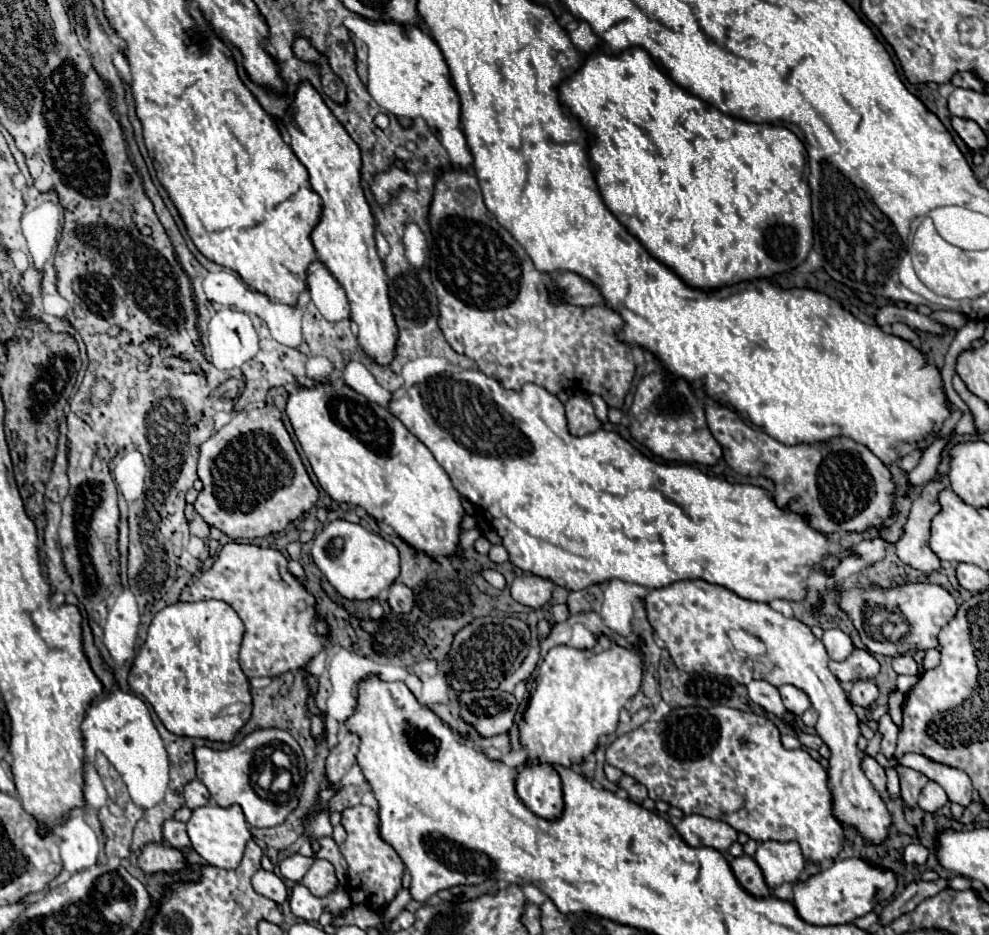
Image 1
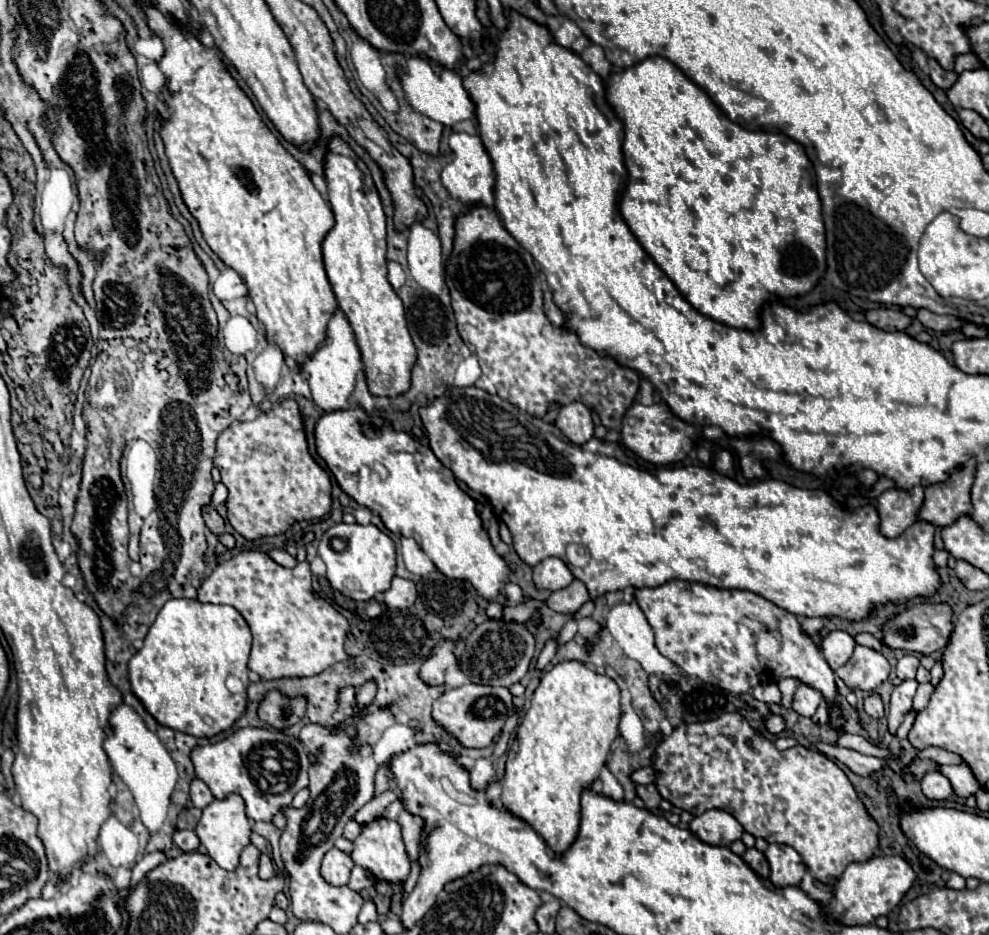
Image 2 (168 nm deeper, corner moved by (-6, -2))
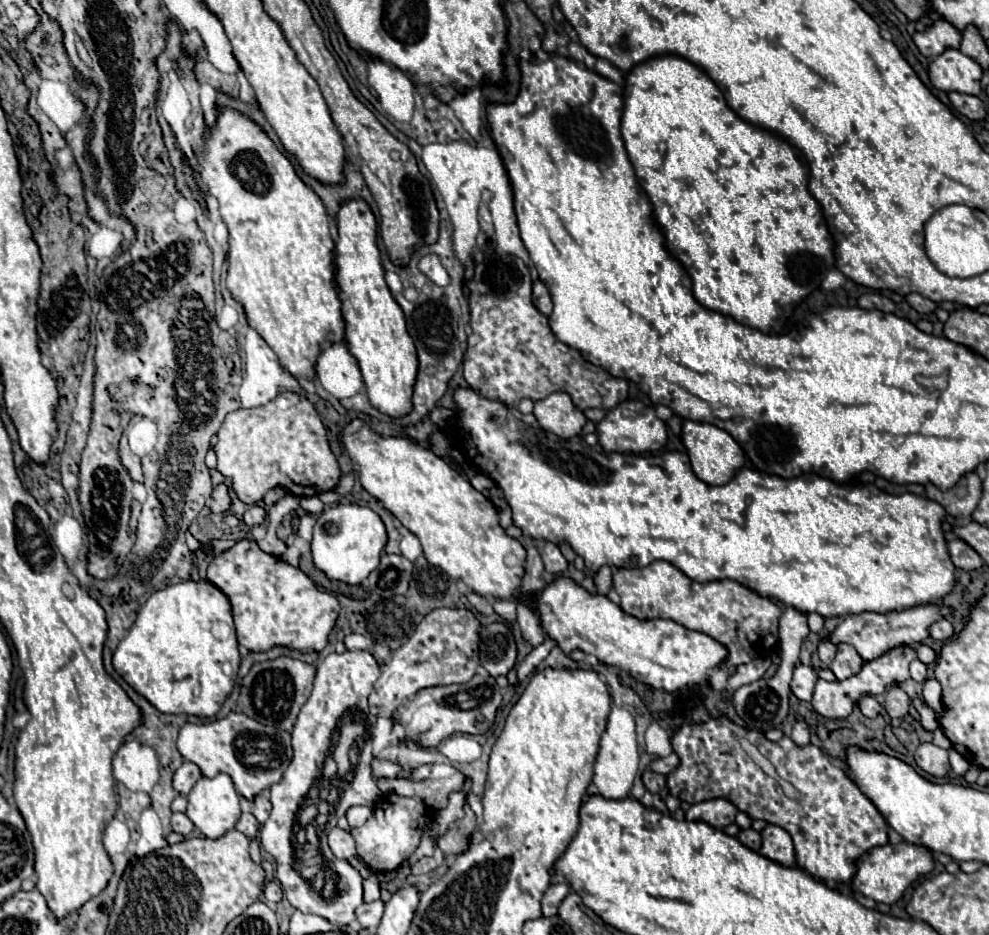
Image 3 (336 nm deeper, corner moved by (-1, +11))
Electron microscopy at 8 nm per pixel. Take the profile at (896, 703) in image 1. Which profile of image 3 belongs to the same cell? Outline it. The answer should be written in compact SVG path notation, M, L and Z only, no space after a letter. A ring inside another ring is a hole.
M949 749L949 763L951 763L951 769L953 769L953 773L957 773L957 775L965 775L967 771L969 771L969 763L965 761L965 757L961 757L955 749Z

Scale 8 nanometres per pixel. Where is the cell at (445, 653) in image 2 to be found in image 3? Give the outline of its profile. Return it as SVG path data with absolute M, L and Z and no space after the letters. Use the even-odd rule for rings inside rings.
M435 609L429 615L425 615L425 619L415 629L411 639L405 645L401 645L395 651L391 663L385 665L381 677L377 679L369 695L369 709L377 716L377 723L373 729L375 753L383 751L393 741L405 737L405 729L401 729L401 725L393 725L392 719L401 703L409 701L409 697L415 697L417 691L425 687L465 683L475 675L475 669L479 665L477 649L479 649L479 621L471 611Z

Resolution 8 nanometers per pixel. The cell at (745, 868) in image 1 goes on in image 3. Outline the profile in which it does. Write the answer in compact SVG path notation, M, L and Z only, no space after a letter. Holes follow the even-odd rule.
M741 829L739 835L737 835L737 839L739 839L745 847L749 847L749 849L753 849L753 851L759 851L759 849L761 849L761 835L759 835L757 831L753 831L753 829Z

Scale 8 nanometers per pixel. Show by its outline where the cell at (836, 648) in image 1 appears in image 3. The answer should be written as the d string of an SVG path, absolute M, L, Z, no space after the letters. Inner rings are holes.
M821 637L817 653L825 665L831 665L831 661L835 659L835 653L837 653L837 645L833 645L833 641L829 641L829 637Z

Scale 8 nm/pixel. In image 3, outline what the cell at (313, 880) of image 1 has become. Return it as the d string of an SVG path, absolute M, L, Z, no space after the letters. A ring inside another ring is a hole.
M335 827L329 831L327 841L329 841L329 849L337 859L351 859L355 855L355 841L351 833Z

